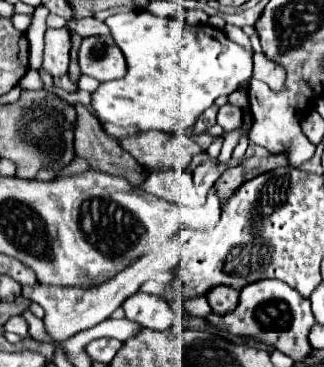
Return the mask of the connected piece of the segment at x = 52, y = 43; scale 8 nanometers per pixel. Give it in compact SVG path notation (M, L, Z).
M47 29L41 69L47 71L51 77L67 75L69 49L71 49L71 39L67 29Z

